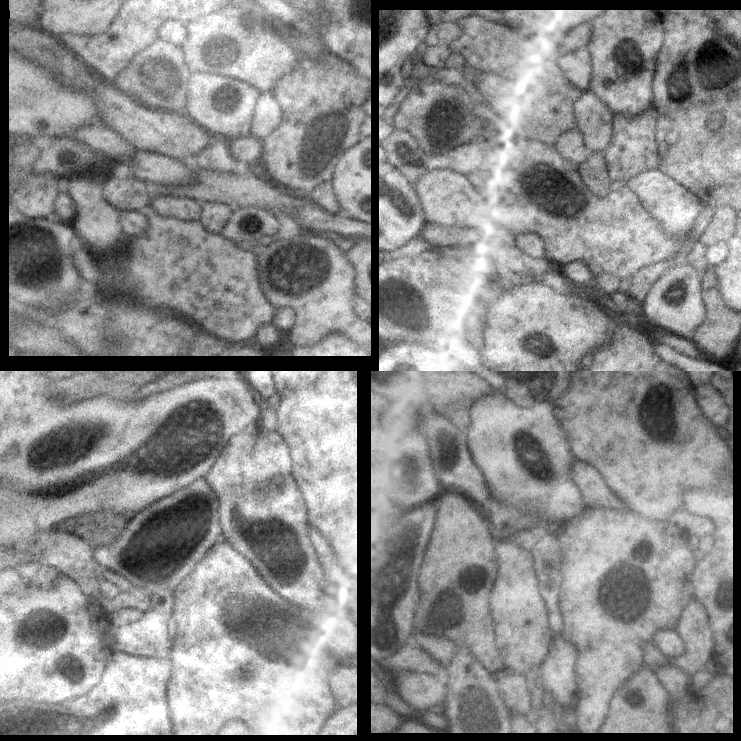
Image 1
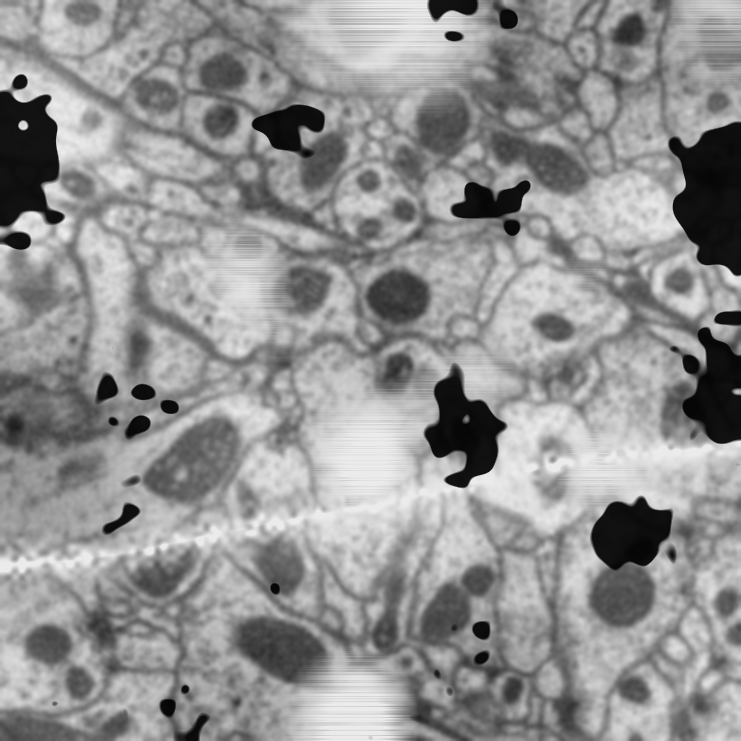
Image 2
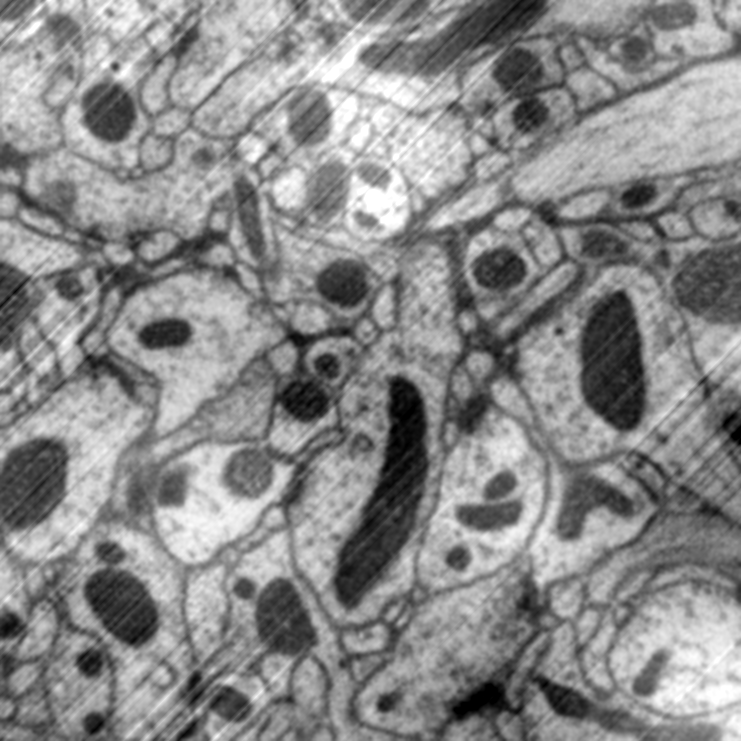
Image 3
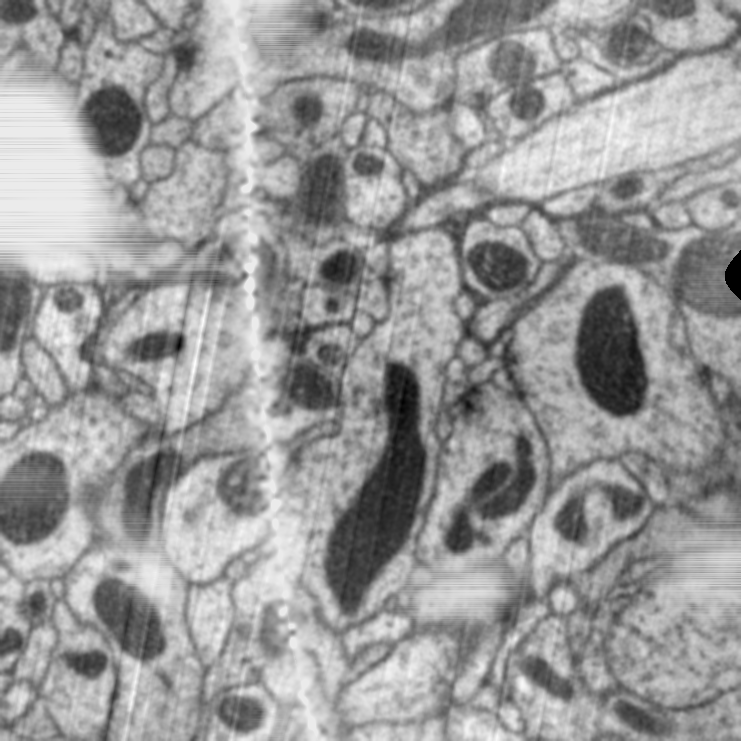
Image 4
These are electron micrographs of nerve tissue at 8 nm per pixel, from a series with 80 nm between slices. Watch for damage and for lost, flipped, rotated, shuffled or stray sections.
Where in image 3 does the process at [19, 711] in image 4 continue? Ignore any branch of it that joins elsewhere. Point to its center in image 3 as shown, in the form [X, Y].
[24, 679]

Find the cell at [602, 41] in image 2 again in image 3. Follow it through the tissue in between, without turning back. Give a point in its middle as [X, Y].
[110, 10]

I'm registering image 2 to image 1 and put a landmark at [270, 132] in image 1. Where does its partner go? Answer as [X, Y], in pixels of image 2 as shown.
[268, 155]

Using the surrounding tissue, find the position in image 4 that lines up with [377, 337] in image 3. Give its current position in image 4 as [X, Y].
[376, 327]

